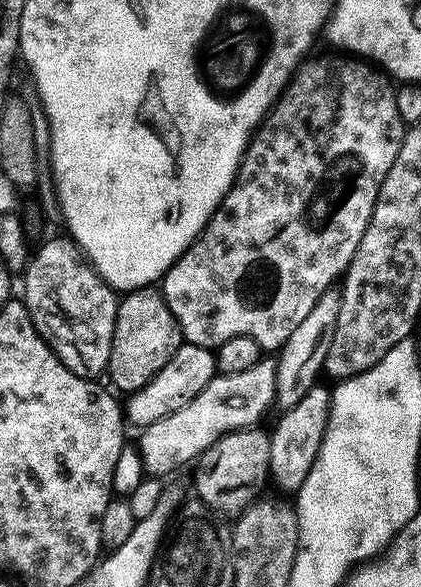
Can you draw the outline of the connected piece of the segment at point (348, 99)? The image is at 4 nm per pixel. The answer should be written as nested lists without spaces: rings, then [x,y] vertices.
[[[347,55],[335,56],[339,57],[319,57],[316,61],[304,60],[291,74],[291,80],[287,82],[279,98],[259,122],[258,128],[251,134],[247,147],[243,150],[243,158],[239,160],[235,179],[229,191],[223,196],[223,204],[207,220],[207,228],[163,274],[161,278],[163,301],[167,304],[173,319],[179,324],[179,332],[186,344],[200,345],[214,350],[237,335],[249,335],[259,344],[260,350],[279,351],[289,339],[289,335],[293,335],[297,323],[301,323],[301,319],[305,319],[305,315],[313,311],[317,301],[334,286],[331,284],[334,281],[336,284],[346,273],[361,243],[361,235],[365,235],[365,227],[373,215],[373,207],[377,203],[381,183],[385,175],[389,175],[389,167],[393,167],[397,159],[397,151],[399,144],[403,142],[405,126],[397,111],[396,90],[391,89],[392,82],[374,64],[362,59],[352,59]]]

